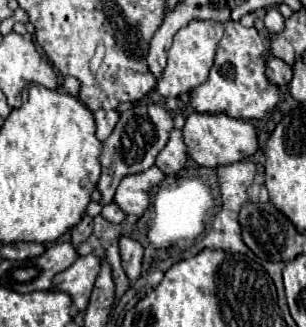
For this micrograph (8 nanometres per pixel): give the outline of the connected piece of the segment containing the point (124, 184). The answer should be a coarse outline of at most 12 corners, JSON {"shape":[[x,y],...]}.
{"shape":[[151,166],[129,174],[115,192],[125,214],[141,216],[149,206],[149,190],[165,174]]}

